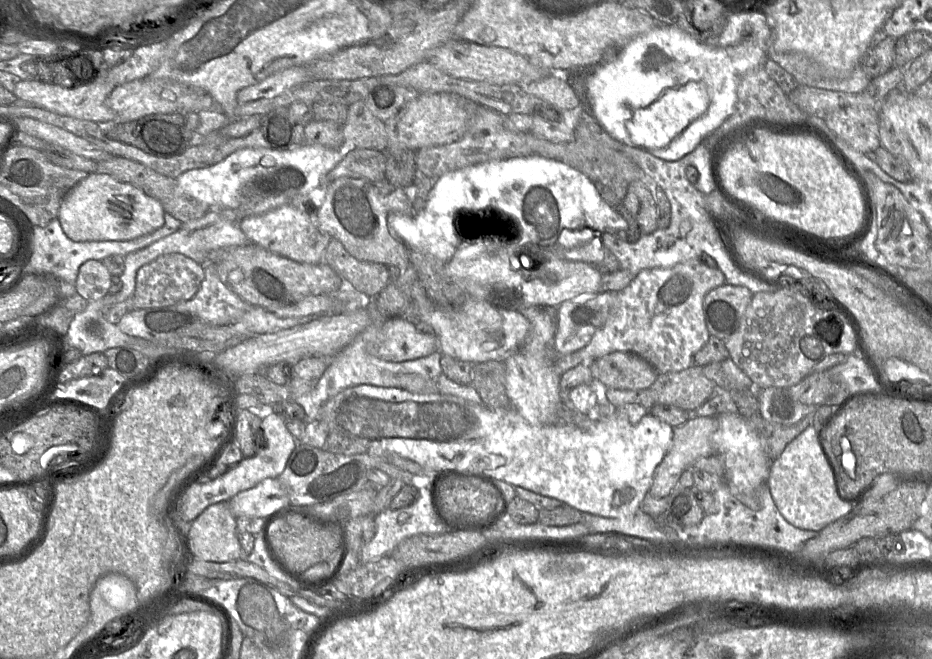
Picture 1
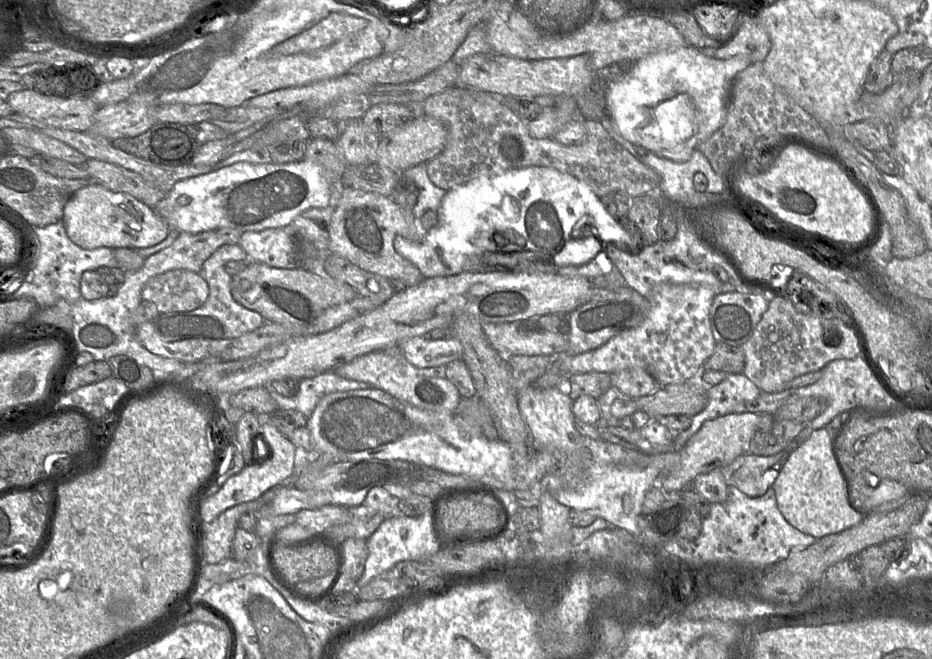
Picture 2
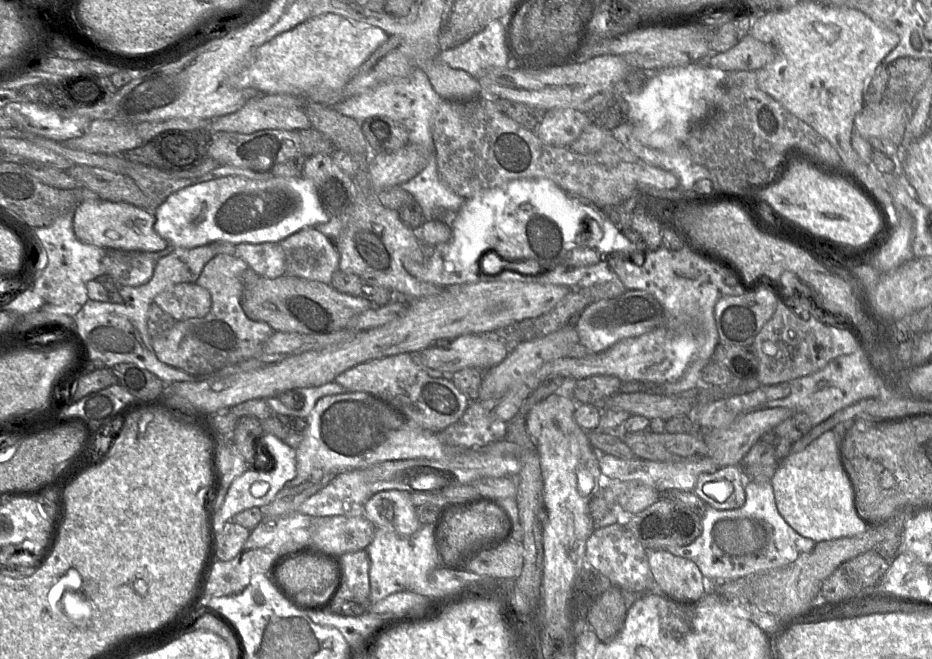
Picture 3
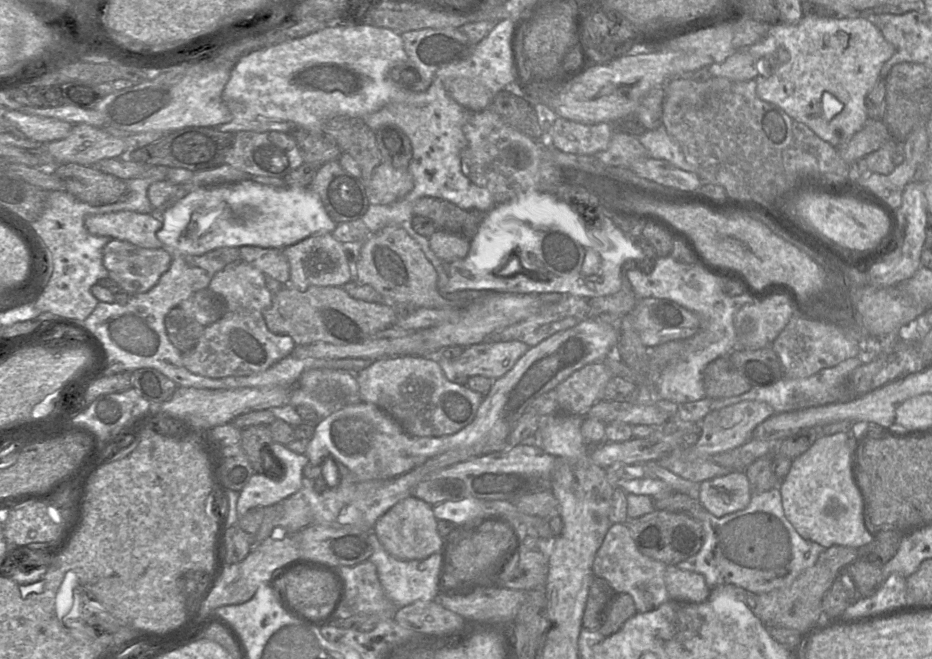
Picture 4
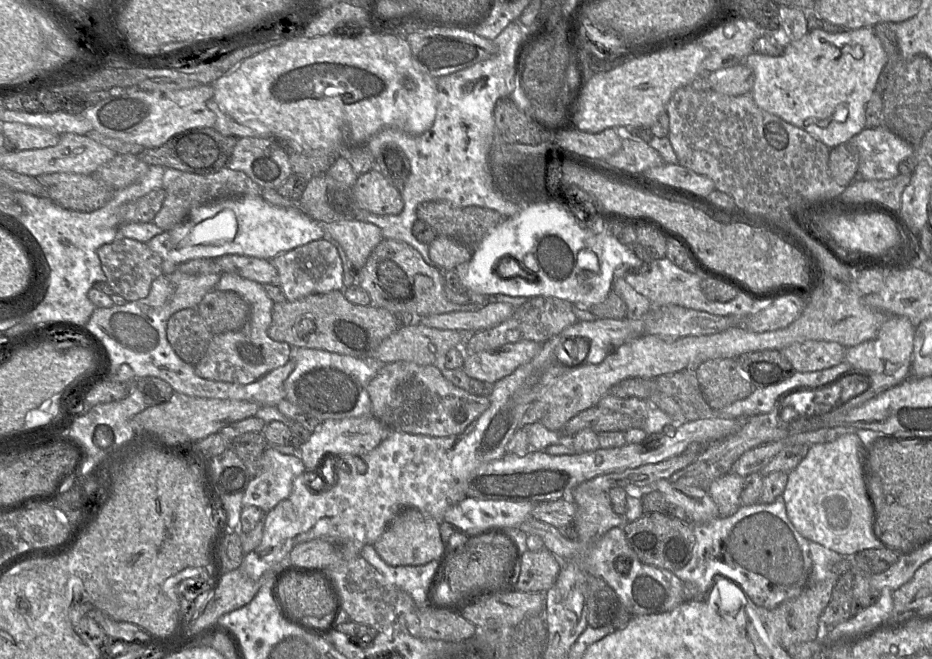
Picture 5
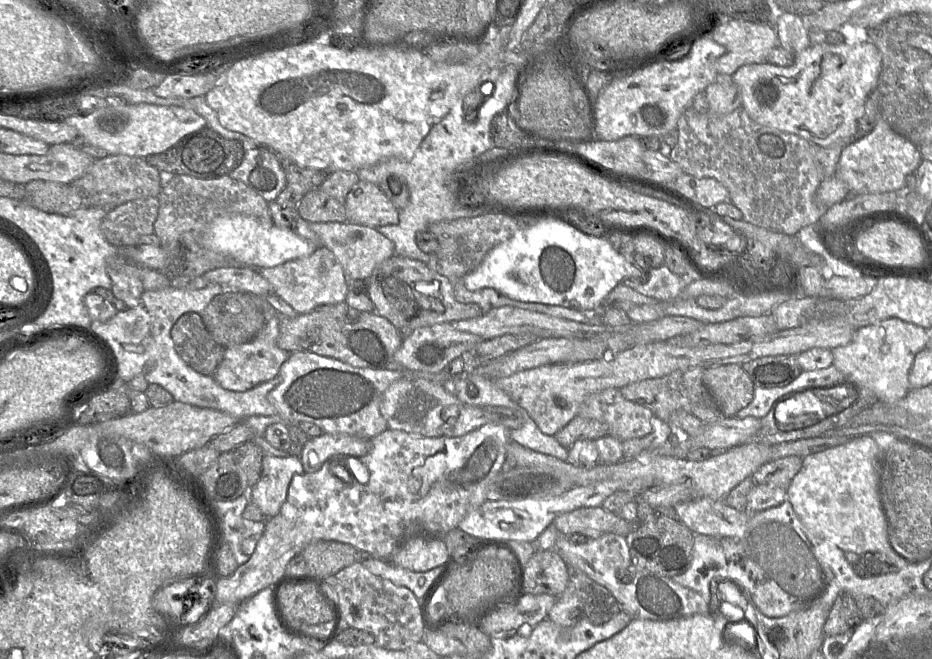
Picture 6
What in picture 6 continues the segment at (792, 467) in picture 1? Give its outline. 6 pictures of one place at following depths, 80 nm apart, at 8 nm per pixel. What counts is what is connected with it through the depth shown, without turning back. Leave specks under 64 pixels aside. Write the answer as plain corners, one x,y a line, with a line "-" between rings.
858,436
844,444
811,453
803,457
800,471
788,486
787,500
801,522
816,537
835,544
843,552
859,555
866,552
883,553
901,569
908,561
889,542
887,520
880,498
880,466
883,457
882,450
870,436

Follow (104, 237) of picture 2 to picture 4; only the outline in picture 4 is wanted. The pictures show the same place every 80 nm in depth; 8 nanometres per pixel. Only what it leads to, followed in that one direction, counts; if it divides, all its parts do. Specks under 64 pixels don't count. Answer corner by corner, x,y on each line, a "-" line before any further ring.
119,211
90,215
85,219
85,227
92,235
127,241
142,248
163,248
157,238
162,221
151,213

